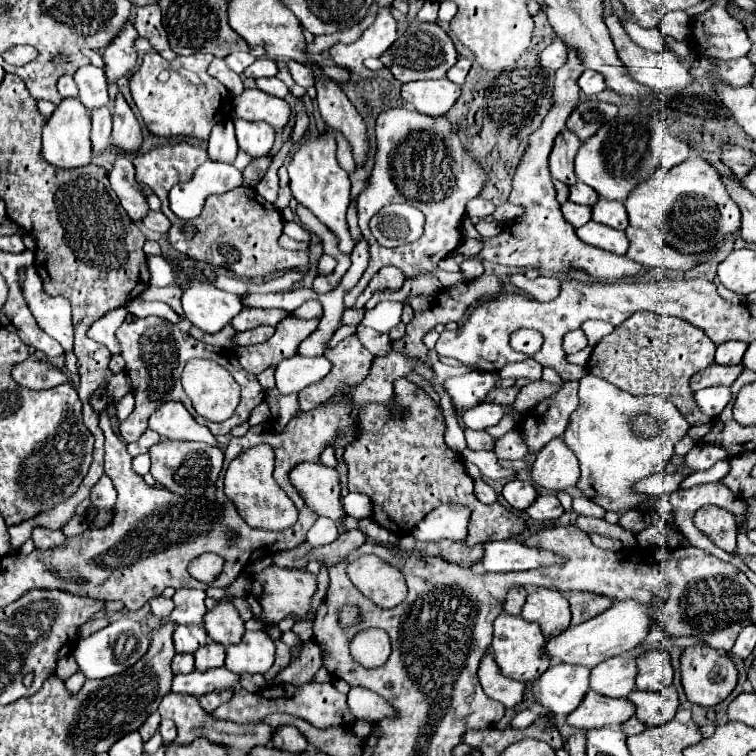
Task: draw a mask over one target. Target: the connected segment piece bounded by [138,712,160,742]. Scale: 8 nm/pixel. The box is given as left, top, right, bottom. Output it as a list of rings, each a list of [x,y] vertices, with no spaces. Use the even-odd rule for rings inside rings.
[[[154,712],[154,714],[150,714],[150,718],[140,726],[140,734],[142,734],[142,740],[146,742],[156,730],[158,730],[158,726],[160,726],[160,714],[158,712]]]

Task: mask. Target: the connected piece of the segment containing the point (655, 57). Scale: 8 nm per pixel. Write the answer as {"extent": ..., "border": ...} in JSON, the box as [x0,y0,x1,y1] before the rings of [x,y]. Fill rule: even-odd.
{"extent":[604,14,694,92],"border":[[[612,14],[612,16],[604,18],[604,22],[606,22],[608,30],[610,30],[610,36],[614,40],[614,46],[618,50],[620,60],[624,62],[624,66],[632,72],[632,76],[636,80],[640,80],[642,84],[646,84],[646,86],[650,86],[654,90],[660,90],[660,92],[664,92],[664,90],[682,90],[684,86],[690,86],[694,82],[694,78],[690,76],[690,70],[684,68],[684,60],[674,50],[666,48],[662,52],[652,52],[652,50],[640,48],[638,44],[632,46],[632,40],[626,34],[626,30],[624,30],[624,26],[622,26],[622,22],[620,22],[618,16]]]}

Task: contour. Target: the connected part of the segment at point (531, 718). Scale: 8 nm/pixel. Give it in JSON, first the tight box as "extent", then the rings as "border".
{"extent":[512,710,542,728],"border":[[[524,710],[524,712],[516,714],[516,718],[512,720],[512,726],[514,726],[514,728],[526,728],[526,726],[534,724],[538,718],[542,718],[542,716],[536,714],[534,710]]]}

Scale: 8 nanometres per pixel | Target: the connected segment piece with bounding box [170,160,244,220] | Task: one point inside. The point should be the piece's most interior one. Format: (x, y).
(186, 200)

